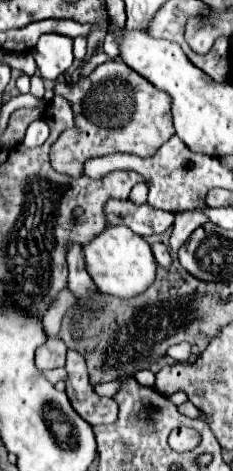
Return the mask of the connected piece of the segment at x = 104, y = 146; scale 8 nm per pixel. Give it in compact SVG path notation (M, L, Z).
M121 58L97 66L89 76L81 76L75 84L57 82L55 94L69 98L75 112L75 126L65 130L51 150L53 168L63 174L81 174L83 162L95 156L109 156L117 152L141 158L153 156L159 146L175 134L169 94L155 88Z

